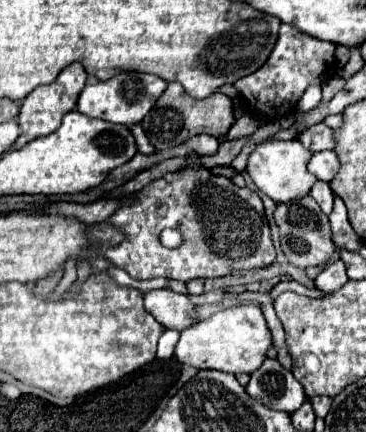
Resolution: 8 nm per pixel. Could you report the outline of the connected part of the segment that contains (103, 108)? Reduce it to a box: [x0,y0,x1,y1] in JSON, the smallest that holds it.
[77,71,167,125]

